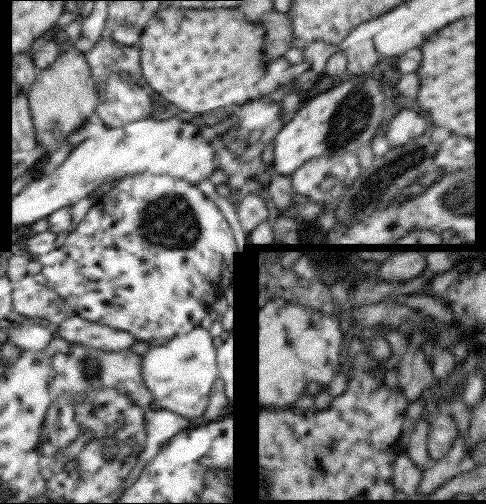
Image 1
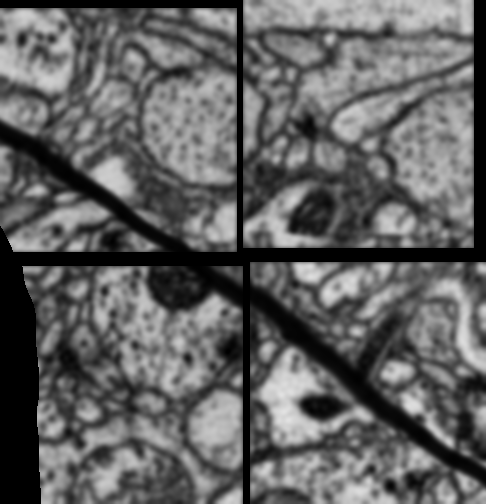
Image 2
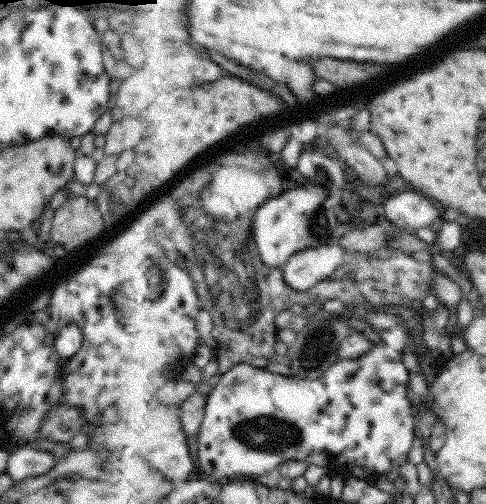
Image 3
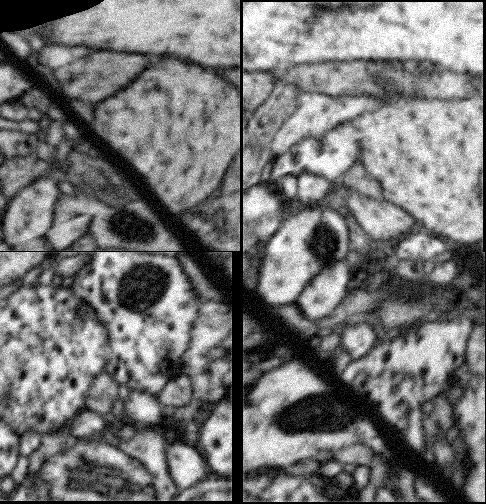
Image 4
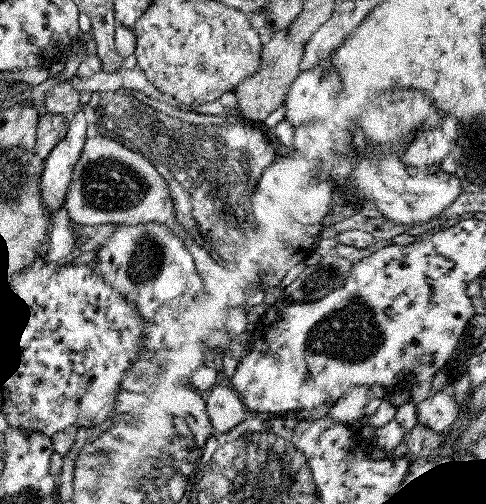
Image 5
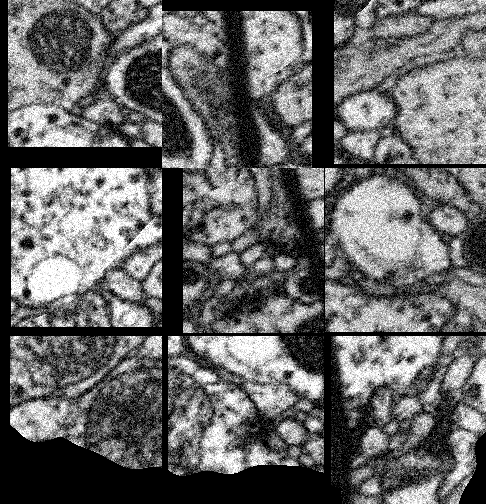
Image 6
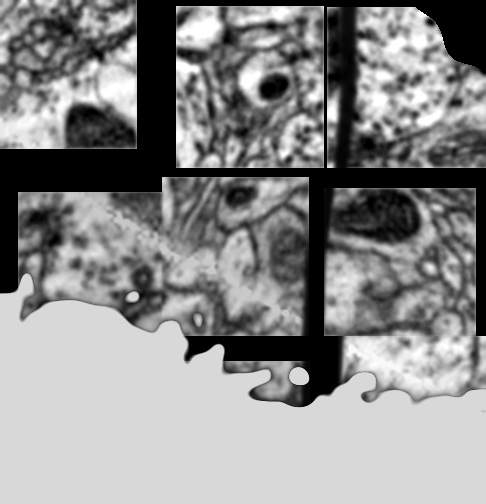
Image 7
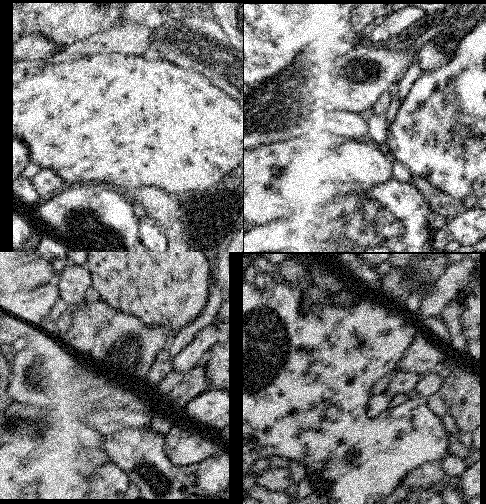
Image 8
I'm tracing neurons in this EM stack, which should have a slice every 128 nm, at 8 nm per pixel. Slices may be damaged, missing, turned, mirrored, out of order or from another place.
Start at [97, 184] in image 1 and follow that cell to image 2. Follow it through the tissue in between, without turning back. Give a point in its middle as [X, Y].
[27, 244]

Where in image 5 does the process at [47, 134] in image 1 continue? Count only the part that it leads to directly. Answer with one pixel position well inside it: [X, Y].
[50, 131]

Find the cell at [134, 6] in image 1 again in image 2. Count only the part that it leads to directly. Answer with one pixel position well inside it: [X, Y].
[114, 94]

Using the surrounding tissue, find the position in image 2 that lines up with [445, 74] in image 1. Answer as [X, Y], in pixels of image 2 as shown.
[430, 152]

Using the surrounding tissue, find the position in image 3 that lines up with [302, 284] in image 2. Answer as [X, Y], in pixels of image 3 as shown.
[270, 253]

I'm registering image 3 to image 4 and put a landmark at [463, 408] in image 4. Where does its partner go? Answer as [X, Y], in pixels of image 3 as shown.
[456, 380]

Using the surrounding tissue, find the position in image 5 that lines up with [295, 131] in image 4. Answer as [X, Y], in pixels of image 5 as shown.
[322, 45]

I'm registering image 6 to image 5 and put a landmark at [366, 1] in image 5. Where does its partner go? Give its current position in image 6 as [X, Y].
[469, 59]

